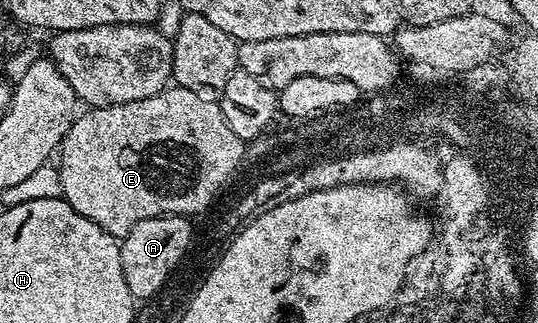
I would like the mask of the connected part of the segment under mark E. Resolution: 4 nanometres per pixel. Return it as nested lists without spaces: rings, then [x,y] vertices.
[[[169,86],[163,92],[154,94],[154,98],[142,98],[138,102],[126,102],[105,108],[88,108],[85,113],[85,116],[83,114],[76,116],[69,132],[59,144],[58,157],[60,156],[60,161],[58,161],[58,167],[64,191],[62,199],[71,208],[78,210],[78,214],[90,218],[90,222],[94,222],[99,228],[106,230],[106,234],[117,238],[124,237],[130,229],[138,226],[138,222],[150,219],[153,212],[165,210],[168,212],[190,212],[193,209],[203,208],[204,204],[208,203],[209,196],[212,196],[213,189],[220,184],[221,180],[224,180],[228,172],[231,172],[232,166],[236,164],[236,159],[242,158],[246,145],[245,141],[238,138],[238,134],[234,134],[234,130],[230,130],[216,100],[207,100],[205,96],[199,96],[194,90],[179,86]]]

